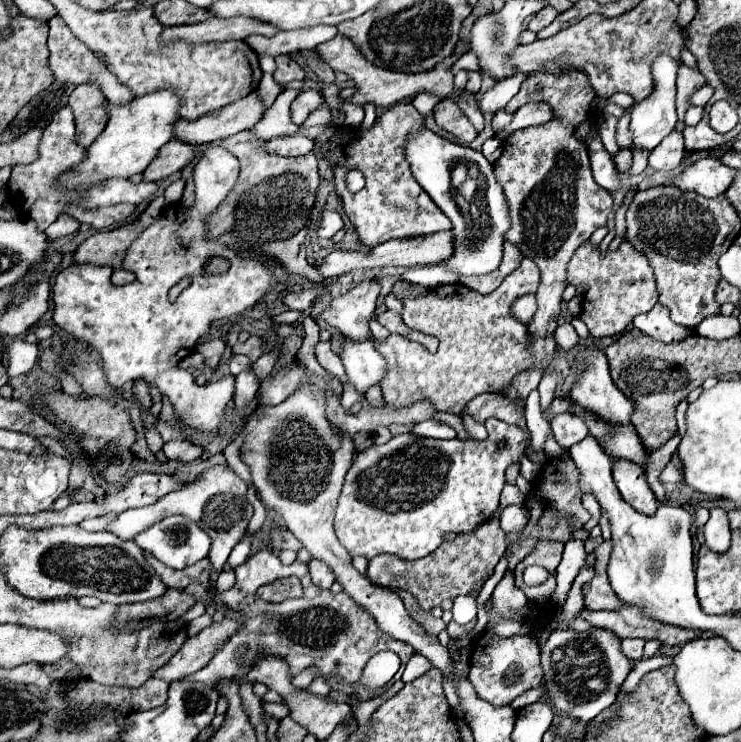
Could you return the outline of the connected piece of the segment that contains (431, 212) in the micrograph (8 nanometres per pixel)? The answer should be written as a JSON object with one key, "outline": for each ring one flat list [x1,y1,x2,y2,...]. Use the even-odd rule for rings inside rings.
{"outline":[[398,102,390,110,386,110,364,134,360,130,346,130,342,126,328,126,316,138,320,150,332,162,332,172,336,178,338,196,344,202,344,212,354,224,360,242,370,248,392,238,450,230,450,220,446,220,446,216,438,212,438,206,414,180,410,164,404,158,406,138,410,136,410,132,422,128,422,114,410,102],[348,170,360,170,366,178,366,186,356,194,346,188,344,180]]}

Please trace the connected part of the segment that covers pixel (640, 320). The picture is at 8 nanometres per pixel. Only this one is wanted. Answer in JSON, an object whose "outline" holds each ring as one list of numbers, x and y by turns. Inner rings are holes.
{"outline":[[656,304,652,308,652,312,648,312,648,314,636,316,634,326,638,330,646,332,648,336,652,336,656,340,662,340,662,342,678,342,678,340,684,340,686,336,694,334,694,330,690,330,690,328,676,326,670,320,670,310,662,304]]}

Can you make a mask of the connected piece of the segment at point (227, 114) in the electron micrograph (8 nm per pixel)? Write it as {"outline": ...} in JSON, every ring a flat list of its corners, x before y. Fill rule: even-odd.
{"outline":[[252,92,250,96,246,96,246,100,238,100,196,120,178,120,174,124,174,138,186,144,206,144,222,140,242,130,250,130,262,118,264,110,264,104]]}

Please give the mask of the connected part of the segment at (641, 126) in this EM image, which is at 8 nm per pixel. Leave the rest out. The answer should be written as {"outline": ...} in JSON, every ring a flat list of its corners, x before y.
{"outline":[[658,54,652,62,652,76,654,76,654,90,650,96,646,96,642,102,638,102,632,108,632,122,630,122,630,130,632,130,632,144,634,146,642,146,648,150,654,150,672,130,676,124,676,106,674,106,674,98,676,98,676,72,678,72,678,62,668,56,668,54]]}

